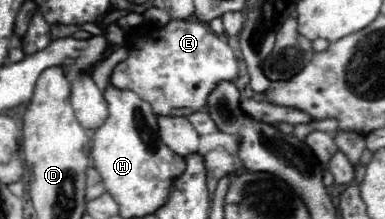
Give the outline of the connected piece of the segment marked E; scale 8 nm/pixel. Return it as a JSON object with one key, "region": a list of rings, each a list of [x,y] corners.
{"region":[[[171,19],[163,27],[147,27],[143,39],[137,45],[129,45],[127,59],[115,65],[109,81],[117,89],[135,91],[143,101],[151,105],[155,115],[191,115],[207,107],[207,97],[221,81],[233,81],[235,77],[237,77],[235,51],[221,37],[217,37],[201,21]]]}

